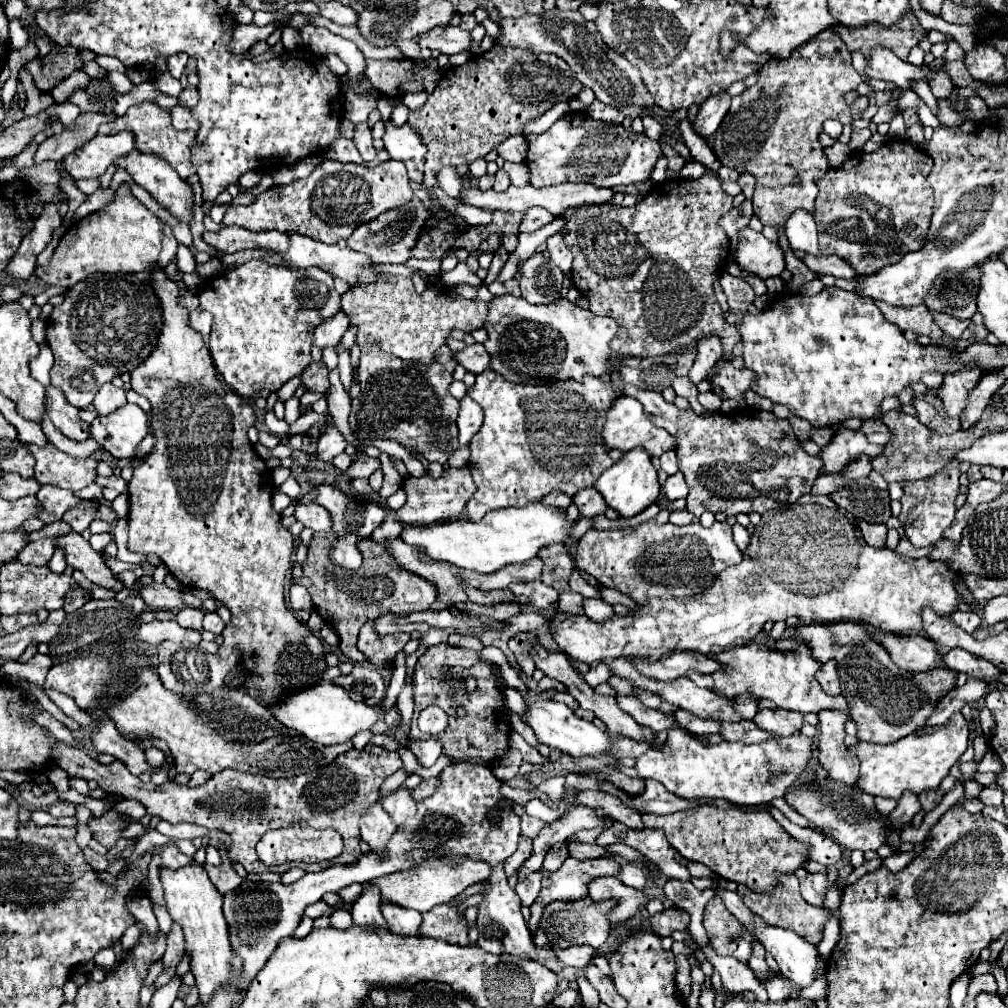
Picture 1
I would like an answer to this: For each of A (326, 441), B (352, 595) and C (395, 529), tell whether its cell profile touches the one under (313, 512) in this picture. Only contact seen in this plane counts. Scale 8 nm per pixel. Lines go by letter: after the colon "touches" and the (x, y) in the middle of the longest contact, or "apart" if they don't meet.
A: apart
B: touches (322, 531)
C: apart

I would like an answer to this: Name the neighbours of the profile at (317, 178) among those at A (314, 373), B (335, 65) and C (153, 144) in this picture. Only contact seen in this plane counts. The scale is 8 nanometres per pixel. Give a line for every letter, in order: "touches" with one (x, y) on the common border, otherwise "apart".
A: apart
B: apart
C: apart

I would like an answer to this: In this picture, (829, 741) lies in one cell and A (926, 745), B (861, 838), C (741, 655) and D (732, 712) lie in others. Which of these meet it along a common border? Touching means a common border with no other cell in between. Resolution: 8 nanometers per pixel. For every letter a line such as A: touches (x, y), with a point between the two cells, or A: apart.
A: touches (858, 762)
B: touches (841, 781)
C: touches (834, 709)
D: apart

